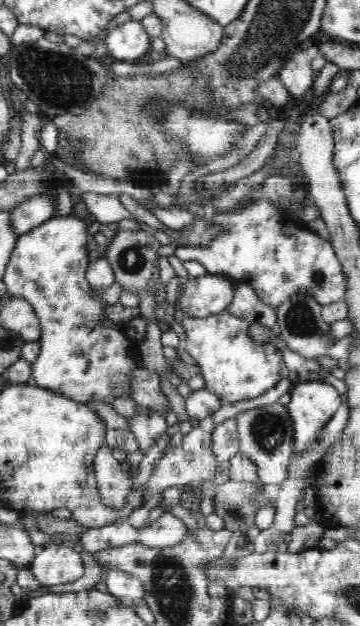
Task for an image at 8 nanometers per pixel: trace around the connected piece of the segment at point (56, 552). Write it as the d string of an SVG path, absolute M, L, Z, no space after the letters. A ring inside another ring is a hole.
M63 543L38 549L29 568L45 587L68 584L85 574L81 554Z

